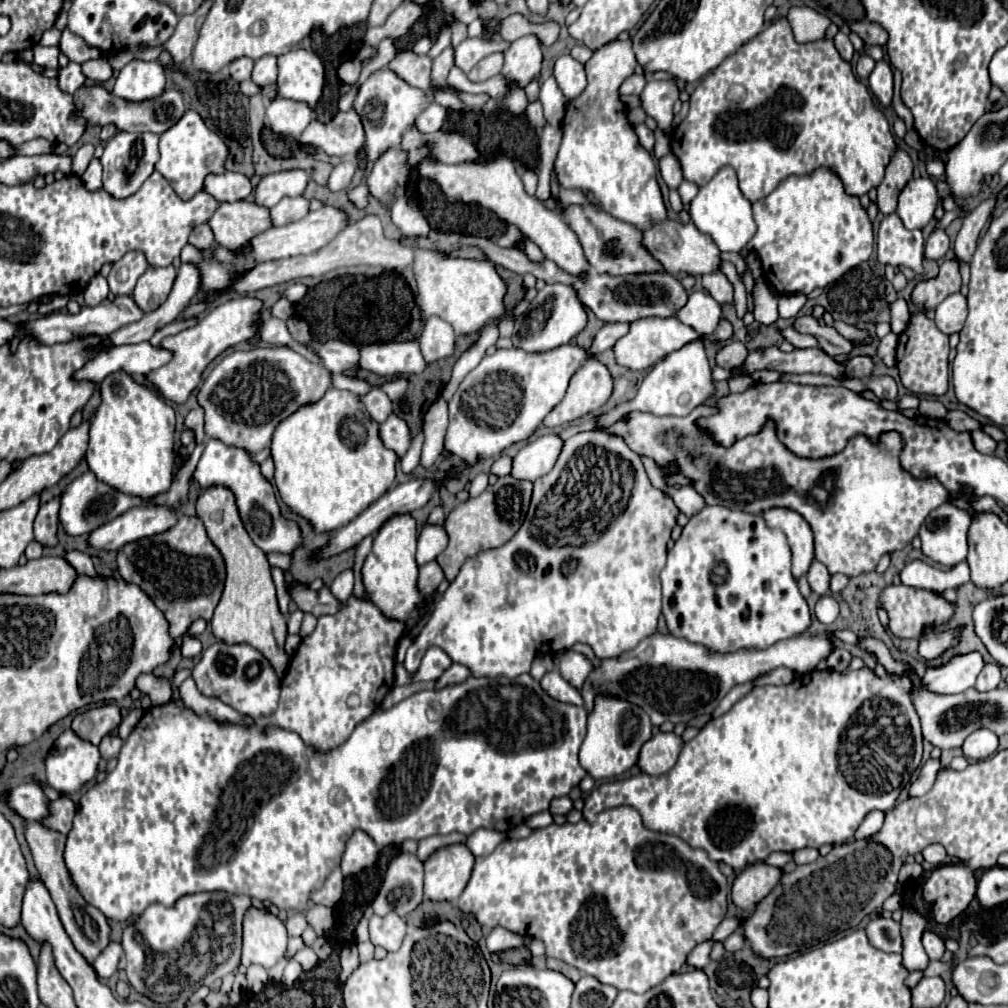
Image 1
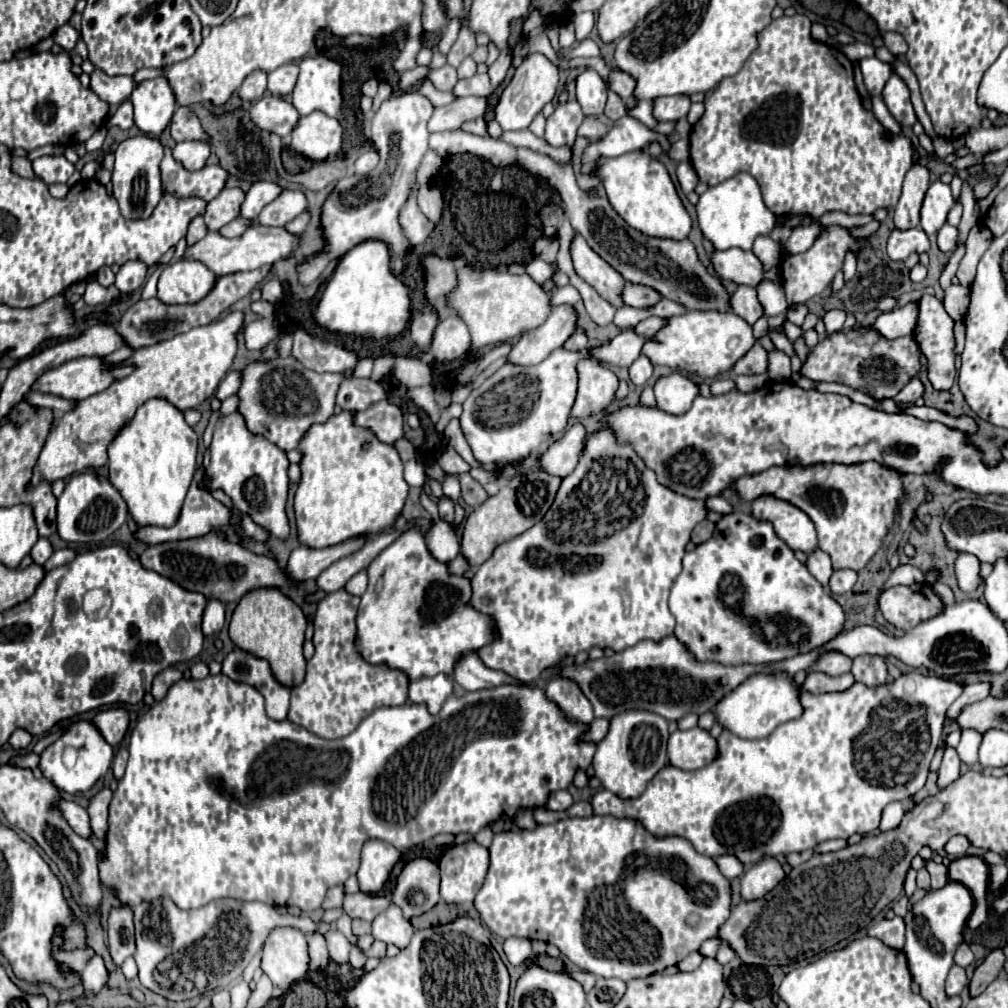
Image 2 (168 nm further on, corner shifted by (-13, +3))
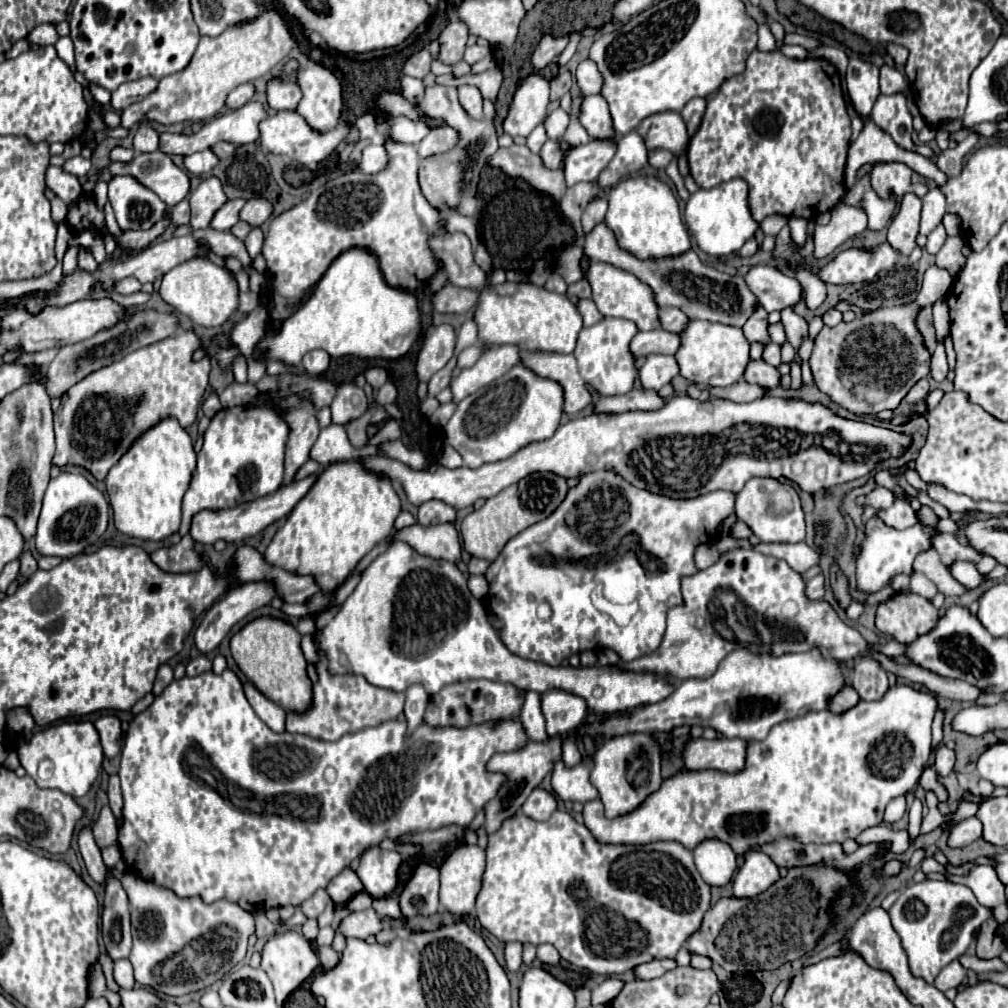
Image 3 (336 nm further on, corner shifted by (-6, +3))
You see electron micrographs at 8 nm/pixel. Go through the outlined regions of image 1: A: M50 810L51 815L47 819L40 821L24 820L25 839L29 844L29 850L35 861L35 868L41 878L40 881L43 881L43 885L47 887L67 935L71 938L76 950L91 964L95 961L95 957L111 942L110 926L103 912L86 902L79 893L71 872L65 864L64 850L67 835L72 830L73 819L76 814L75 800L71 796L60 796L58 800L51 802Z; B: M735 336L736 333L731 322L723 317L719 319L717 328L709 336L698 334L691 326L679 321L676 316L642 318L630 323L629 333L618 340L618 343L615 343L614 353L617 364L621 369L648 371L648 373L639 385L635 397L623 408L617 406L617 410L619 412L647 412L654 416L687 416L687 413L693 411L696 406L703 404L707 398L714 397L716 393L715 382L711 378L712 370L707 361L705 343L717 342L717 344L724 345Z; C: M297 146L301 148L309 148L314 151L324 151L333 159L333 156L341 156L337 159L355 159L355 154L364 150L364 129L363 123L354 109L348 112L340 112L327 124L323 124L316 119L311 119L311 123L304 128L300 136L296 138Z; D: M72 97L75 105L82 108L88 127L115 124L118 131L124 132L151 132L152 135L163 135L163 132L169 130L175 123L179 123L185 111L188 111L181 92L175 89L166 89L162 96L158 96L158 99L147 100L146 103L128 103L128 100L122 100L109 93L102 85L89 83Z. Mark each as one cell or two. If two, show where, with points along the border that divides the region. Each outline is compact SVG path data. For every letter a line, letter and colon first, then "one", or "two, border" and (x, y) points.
A: two, border (39, 822), (53, 828), (66, 835)
B: two, border (704, 343), (700, 339), (694, 339), (667, 354), (648, 371)
C: one
D: one

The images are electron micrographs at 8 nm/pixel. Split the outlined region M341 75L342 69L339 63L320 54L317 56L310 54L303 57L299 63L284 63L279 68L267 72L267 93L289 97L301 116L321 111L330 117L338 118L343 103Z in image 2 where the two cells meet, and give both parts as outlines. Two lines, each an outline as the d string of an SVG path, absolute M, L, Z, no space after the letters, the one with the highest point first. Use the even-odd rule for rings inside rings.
M308 55L298 63L299 74L289 97L301 116L321 111L338 118L343 103L341 65L332 59Z
M288 62L267 72L267 93L279 97L290 97L297 81L299 68L297 62Z

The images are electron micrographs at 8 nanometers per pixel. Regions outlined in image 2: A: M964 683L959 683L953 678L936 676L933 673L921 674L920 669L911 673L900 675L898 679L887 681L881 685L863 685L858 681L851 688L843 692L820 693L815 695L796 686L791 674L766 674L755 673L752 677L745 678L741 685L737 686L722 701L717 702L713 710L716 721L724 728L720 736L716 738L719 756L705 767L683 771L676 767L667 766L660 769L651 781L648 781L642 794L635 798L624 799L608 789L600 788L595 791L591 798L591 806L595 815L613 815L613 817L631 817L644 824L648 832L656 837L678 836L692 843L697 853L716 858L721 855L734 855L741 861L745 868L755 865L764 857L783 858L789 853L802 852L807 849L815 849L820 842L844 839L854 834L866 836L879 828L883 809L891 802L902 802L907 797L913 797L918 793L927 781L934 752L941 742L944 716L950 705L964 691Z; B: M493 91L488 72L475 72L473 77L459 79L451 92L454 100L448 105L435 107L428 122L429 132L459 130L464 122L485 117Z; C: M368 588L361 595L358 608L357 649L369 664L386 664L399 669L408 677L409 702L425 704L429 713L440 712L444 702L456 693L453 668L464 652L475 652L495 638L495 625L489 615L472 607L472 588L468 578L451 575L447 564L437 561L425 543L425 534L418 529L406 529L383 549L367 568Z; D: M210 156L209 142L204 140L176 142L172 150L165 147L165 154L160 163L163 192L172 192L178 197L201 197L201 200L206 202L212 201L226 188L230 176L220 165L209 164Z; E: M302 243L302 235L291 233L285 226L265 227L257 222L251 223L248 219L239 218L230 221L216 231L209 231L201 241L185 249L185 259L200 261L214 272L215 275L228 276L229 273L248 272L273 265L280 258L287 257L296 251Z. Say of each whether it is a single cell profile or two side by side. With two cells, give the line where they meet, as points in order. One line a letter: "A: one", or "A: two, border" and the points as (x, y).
A: two, border (802, 689), (798, 693), (801, 714), (778, 724), (764, 737), (743, 738), (724, 728)
B: two, border (455, 96), (476, 95), (488, 97)
C: two, border (452, 674), (440, 672), (433, 676), (422, 676), (418, 679), (409, 680)
D: two, border (171, 150), (171, 156), (187, 170), (198, 170), (208, 164)
E: two, border (252, 223), (237, 236), (226, 237), (217, 232)

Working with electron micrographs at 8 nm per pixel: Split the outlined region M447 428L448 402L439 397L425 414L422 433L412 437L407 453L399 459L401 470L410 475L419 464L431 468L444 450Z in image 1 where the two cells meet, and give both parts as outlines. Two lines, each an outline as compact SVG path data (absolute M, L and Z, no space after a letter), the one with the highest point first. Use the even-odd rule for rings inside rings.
M439 397L424 417L422 433L424 444L420 455L420 465L429 469L444 450L444 439L448 428L448 402Z
M419 433L412 437L411 446L407 449L407 453L399 459L401 470L405 474L412 474L416 466L420 464L420 455L422 452L422 445L424 444L424 433Z

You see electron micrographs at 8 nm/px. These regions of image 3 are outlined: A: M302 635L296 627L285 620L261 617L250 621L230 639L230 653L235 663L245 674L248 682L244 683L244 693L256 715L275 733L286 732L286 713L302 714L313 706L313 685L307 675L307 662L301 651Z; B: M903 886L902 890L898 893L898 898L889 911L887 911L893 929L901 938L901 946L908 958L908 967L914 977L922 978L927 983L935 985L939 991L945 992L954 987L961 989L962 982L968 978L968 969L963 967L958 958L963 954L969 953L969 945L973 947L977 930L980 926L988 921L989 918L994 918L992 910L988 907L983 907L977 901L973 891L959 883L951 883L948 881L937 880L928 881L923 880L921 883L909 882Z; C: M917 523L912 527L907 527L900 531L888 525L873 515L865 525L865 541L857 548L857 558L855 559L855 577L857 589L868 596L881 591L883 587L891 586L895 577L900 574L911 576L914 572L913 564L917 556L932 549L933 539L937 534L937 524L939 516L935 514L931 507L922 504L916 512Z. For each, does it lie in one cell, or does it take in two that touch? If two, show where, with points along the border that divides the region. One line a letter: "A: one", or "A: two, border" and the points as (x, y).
A: two, border (248, 682), (251, 682), (286, 712)
B: two, border (957, 960), (949, 962), (934, 977), (933, 983)
C: one

